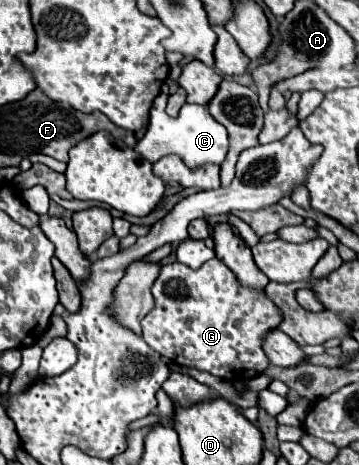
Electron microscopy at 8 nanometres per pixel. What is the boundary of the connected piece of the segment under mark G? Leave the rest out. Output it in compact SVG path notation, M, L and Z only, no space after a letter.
M211 259L199 269L191 269L179 261L163 265L155 285L151 287L151 293L155 299L155 307L141 321L143 339L163 357L181 367L195 367L231 383L249 381L249 377L257 377L267 367L271 367L271 361L263 351L263 339L269 331L279 327L279 323L283 321L283 313L267 297L265 291L241 285L235 273L219 259Z

